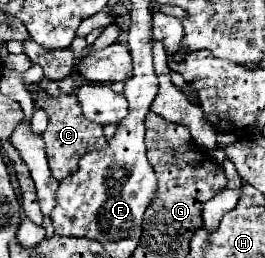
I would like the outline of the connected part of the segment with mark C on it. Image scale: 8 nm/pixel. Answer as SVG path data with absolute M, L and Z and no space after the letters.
M25 83L25 87L29 91L35 91L35 93L31 93L33 105L37 109L47 111L49 125L43 133L43 139L45 139L45 147L47 147L49 169L57 181L61 181L61 179L65 179L77 171L77 163L85 155L85 151L107 147L107 139L103 137L103 127L99 123L85 119L81 105L79 105L79 99L75 95L59 95L59 97L45 95L45 91L39 87L39 83Z

